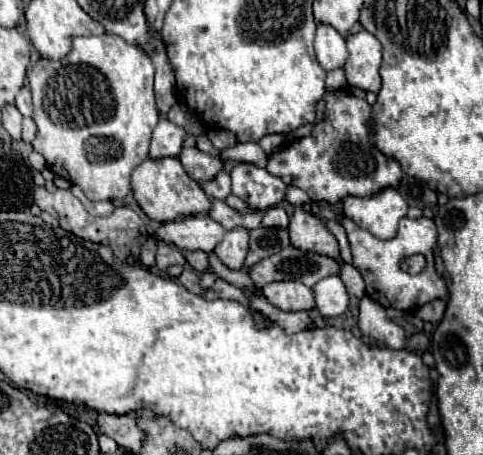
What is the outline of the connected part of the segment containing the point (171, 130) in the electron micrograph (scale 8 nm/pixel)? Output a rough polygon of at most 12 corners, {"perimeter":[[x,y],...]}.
{"perimeter":[[165,116],[153,130],[149,156],[177,156],[185,128]]}

